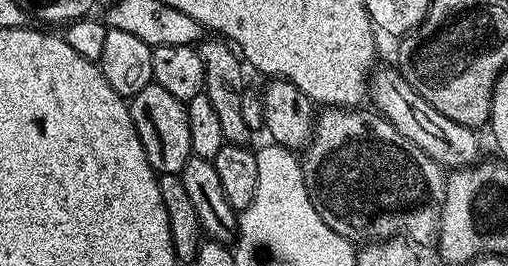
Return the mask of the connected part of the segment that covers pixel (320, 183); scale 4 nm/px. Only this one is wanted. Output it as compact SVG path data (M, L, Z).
M356 107L319 110L314 136L303 150L300 162L314 211L322 215L326 227L353 243L387 241L389 237L408 235L404 233L420 233L424 228L435 230L444 199L445 170L426 151L402 136L383 115L360 112L364 111Z

